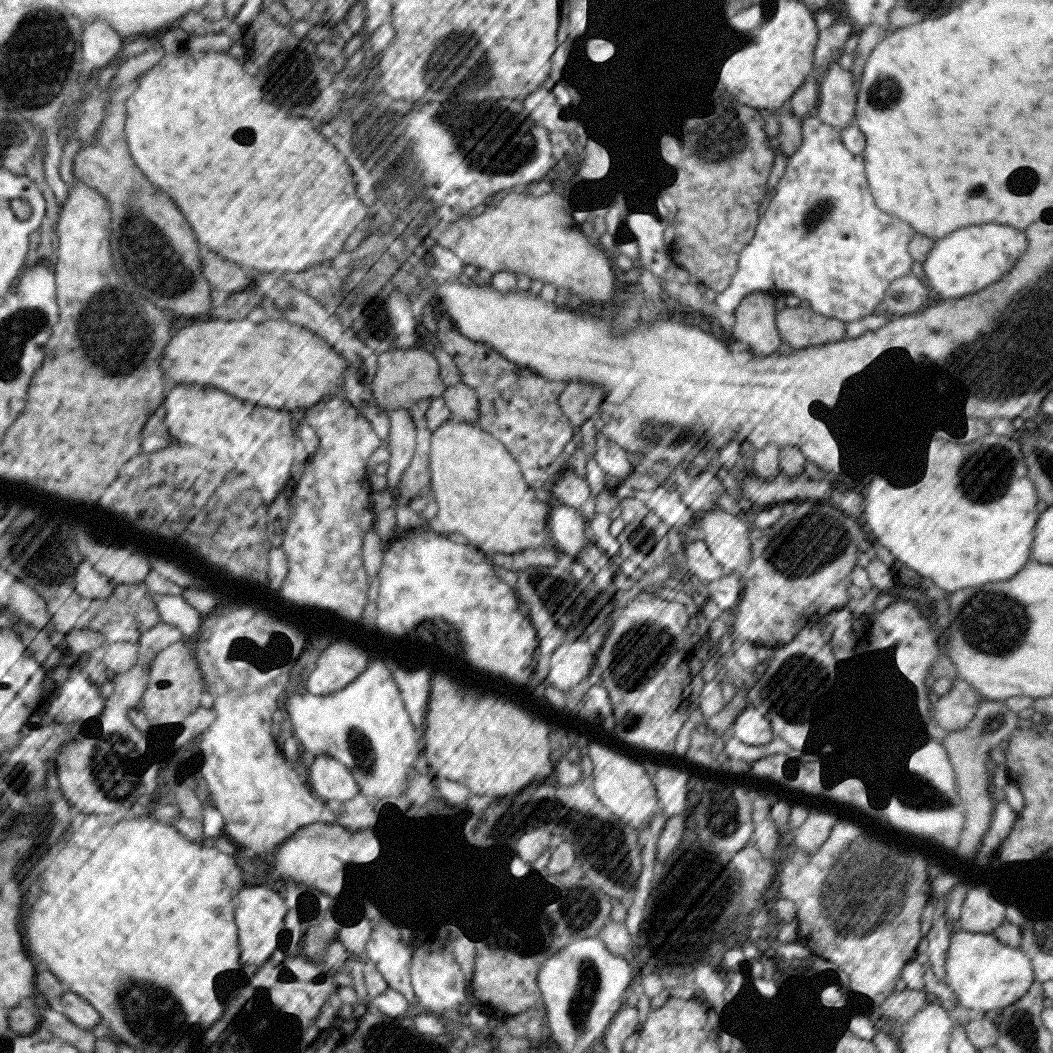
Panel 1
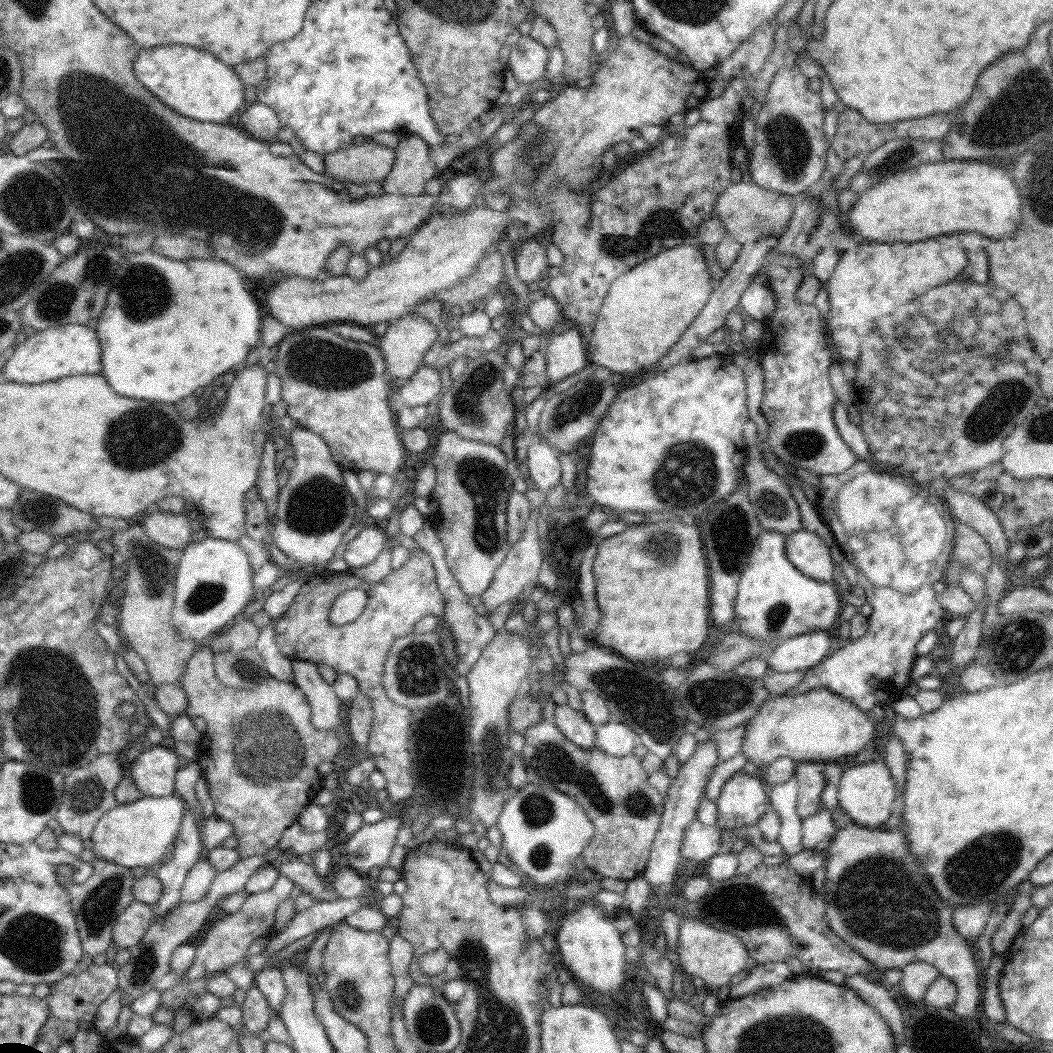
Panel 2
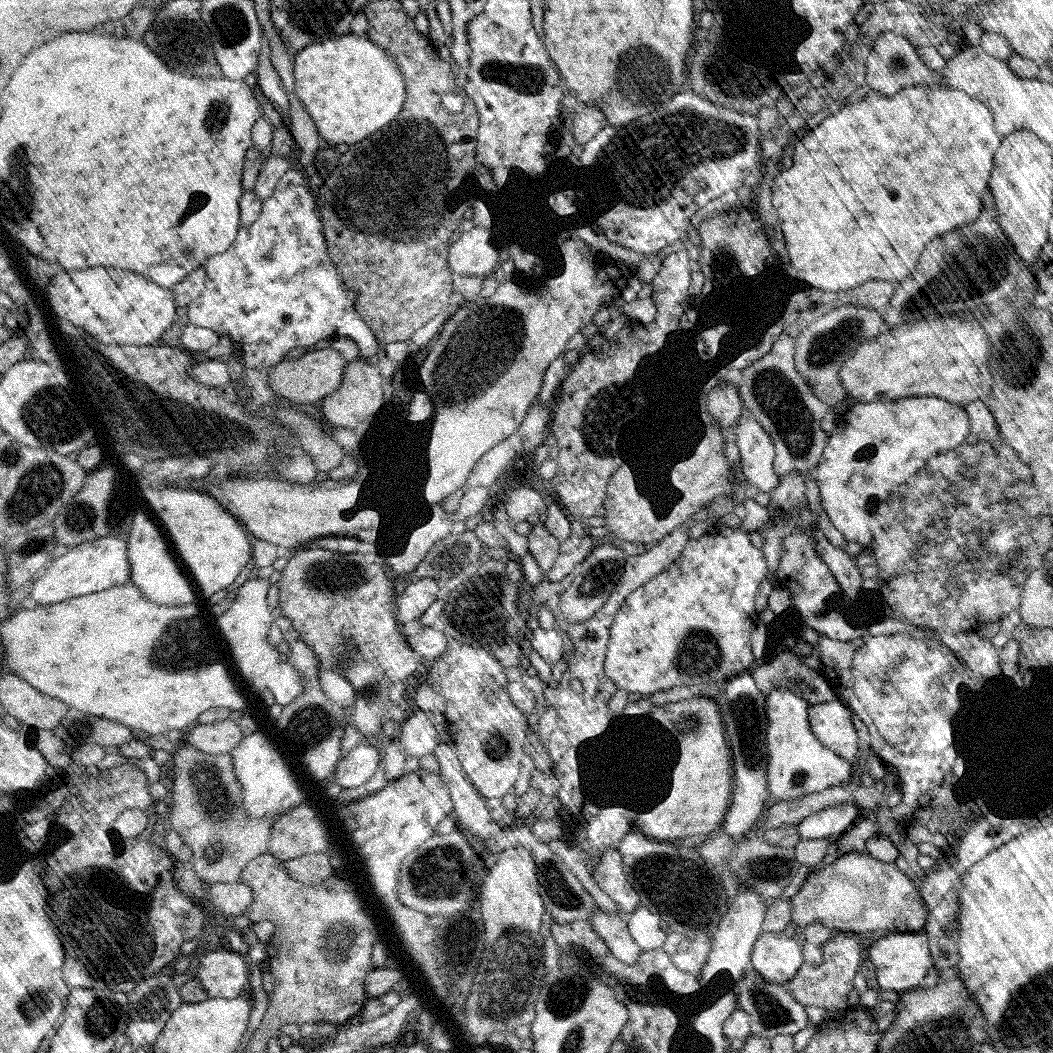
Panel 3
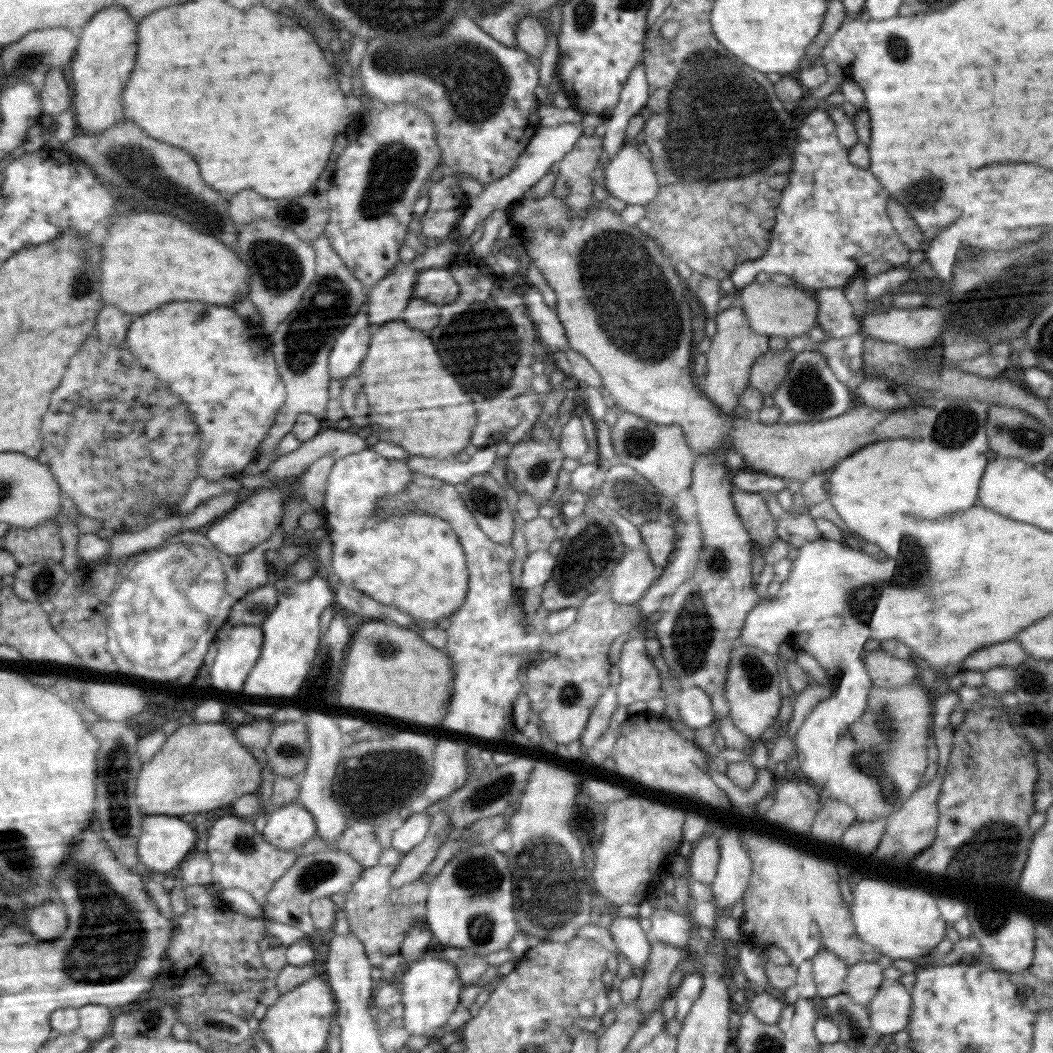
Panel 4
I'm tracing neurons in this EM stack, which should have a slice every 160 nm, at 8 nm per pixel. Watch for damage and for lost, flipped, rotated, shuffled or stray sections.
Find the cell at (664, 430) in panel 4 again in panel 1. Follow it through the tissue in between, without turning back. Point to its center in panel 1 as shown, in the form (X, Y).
(728, 540)

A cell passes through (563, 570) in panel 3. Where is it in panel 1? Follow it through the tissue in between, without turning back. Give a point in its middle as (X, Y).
(568, 530)

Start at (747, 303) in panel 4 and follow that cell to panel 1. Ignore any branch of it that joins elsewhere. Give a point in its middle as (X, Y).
(799, 328)

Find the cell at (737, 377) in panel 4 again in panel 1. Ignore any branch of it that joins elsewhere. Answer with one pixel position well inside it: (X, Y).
(756, 318)

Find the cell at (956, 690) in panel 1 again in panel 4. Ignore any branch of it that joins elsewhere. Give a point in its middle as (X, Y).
(884, 670)

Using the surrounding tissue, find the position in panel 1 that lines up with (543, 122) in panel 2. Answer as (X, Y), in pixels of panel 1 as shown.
(625, 286)

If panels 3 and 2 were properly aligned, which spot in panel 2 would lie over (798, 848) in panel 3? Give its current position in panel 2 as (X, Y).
(773, 674)

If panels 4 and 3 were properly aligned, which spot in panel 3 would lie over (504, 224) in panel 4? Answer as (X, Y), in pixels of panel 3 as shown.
(605, 302)

